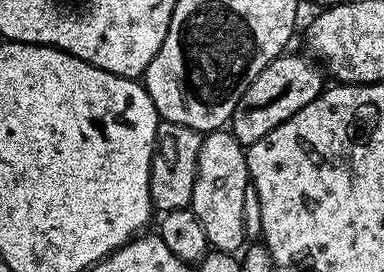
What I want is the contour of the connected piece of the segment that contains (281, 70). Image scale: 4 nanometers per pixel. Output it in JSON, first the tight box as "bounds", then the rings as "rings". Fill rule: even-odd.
{"bounds":[230,52,325,148],"rings":[[[285,52],[270,64],[266,64],[266,68],[258,72],[254,84],[246,88],[242,100],[238,100],[232,113],[230,129],[241,146],[245,148],[252,146],[258,140],[262,140],[262,136],[274,132],[278,124],[286,124],[286,120],[290,120],[294,112],[306,108],[306,104],[310,104],[310,100],[317,98],[321,90],[325,89],[325,75],[321,67],[303,53],[302,55],[292,53]]]}

